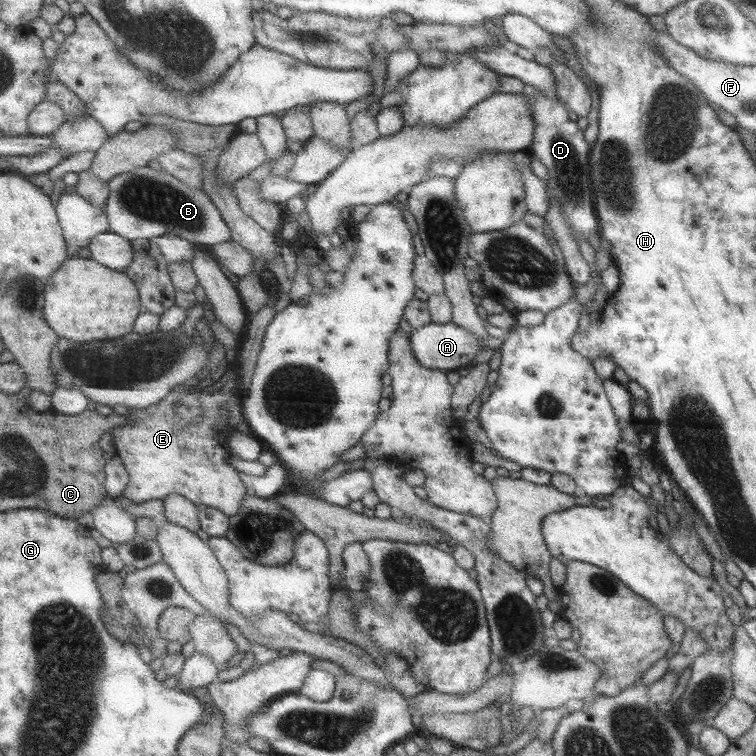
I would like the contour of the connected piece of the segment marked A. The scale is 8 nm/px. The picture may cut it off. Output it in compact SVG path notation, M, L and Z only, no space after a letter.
M453 321L445 324L427 323L418 330L414 330L410 338L410 345L414 357L425 367L430 369L453 371L460 366L471 365L471 359L477 352L481 352L484 344L481 337L457 326Z

